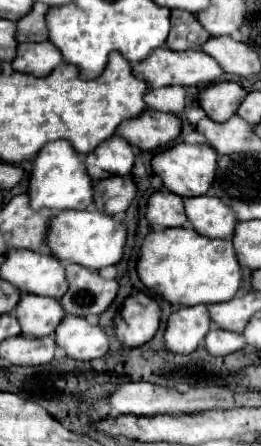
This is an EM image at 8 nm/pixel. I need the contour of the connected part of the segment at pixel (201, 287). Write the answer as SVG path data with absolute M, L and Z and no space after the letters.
M160 228L150 232L140 250L138 274L148 288L182 306L228 302L242 290L242 266L232 240L206 238L194 228Z

